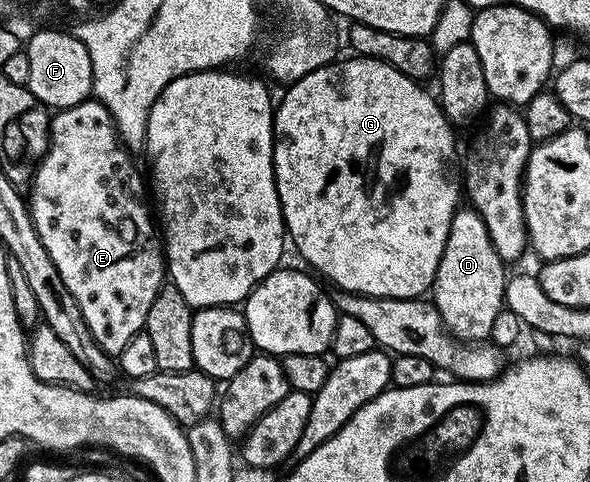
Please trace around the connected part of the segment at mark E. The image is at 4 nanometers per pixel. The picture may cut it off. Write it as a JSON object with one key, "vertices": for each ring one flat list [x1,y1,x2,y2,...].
{"vertices":[[87,98,76,106,55,111,50,121,50,145,46,155,33,170,32,183,29,185,29,188,31,187,30,196,28,194,30,218,35,226,36,234,39,235,40,242,44,244,44,249,48,250,48,255,56,264,60,277,75,298,76,305,79,306,84,316,84,322,87,323,92,338,109,354,122,352,124,346,128,346,128,342,132,342,134,335,145,329,148,310,152,310,152,302,156,302,158,293,162,291,164,281,168,276,163,237,156,227,155,217,154,220,150,217,150,208,146,205,145,198,142,197,142,176,138,173,133,158,125,150,127,151,119,137,118,129,114,127,114,119,110,117,110,112,98,100]]}

